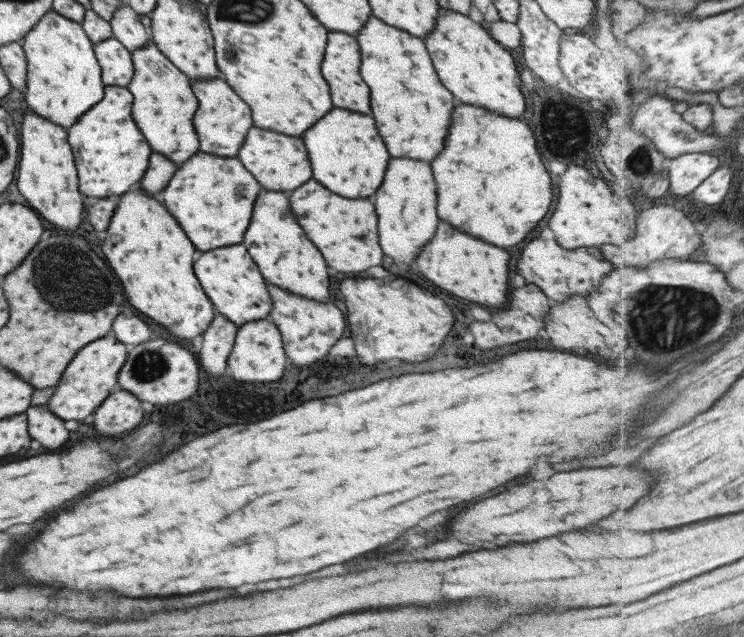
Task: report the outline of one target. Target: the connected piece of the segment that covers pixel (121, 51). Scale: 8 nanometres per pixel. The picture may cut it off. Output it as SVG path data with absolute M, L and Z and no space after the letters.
M112 36L92 45L104 86L126 88L133 74L130 52Z

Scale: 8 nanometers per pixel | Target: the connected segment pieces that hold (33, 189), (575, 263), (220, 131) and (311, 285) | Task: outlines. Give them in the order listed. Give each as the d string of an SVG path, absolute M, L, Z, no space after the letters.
M25 110L19 134L19 158L17 162L17 192L27 200L45 222L63 232L73 232L79 226L83 214L83 202L77 192L77 176L73 168L71 148L67 144L65 129L45 122L31 110Z
M554 239L531 240L523 246L517 260L517 272L527 284L535 284L549 300L563 302L569 296L587 296L595 292L601 278L611 270L612 264L605 260L599 250L565 250Z
M219 78L213 80L193 80L190 82L197 101L197 108L193 114L192 126L198 138L198 150L215 156L233 158L243 144L247 130L251 128L251 116L245 102L241 102L233 90Z
M265 190L263 194L257 194L249 224L242 236L243 246L265 282L307 300L328 302L329 274L325 262L317 248L305 238L301 228L297 226L297 220L289 208L288 196L289 192L275 190Z

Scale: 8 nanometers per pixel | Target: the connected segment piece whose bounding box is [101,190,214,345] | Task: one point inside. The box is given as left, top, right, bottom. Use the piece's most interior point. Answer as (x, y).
(152, 259)

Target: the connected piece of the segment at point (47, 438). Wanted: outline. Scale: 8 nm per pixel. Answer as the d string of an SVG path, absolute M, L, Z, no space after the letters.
M31 406L27 412L27 432L33 440L43 444L43 448L55 450L67 442L69 432L63 428L61 418L49 414L45 406Z

